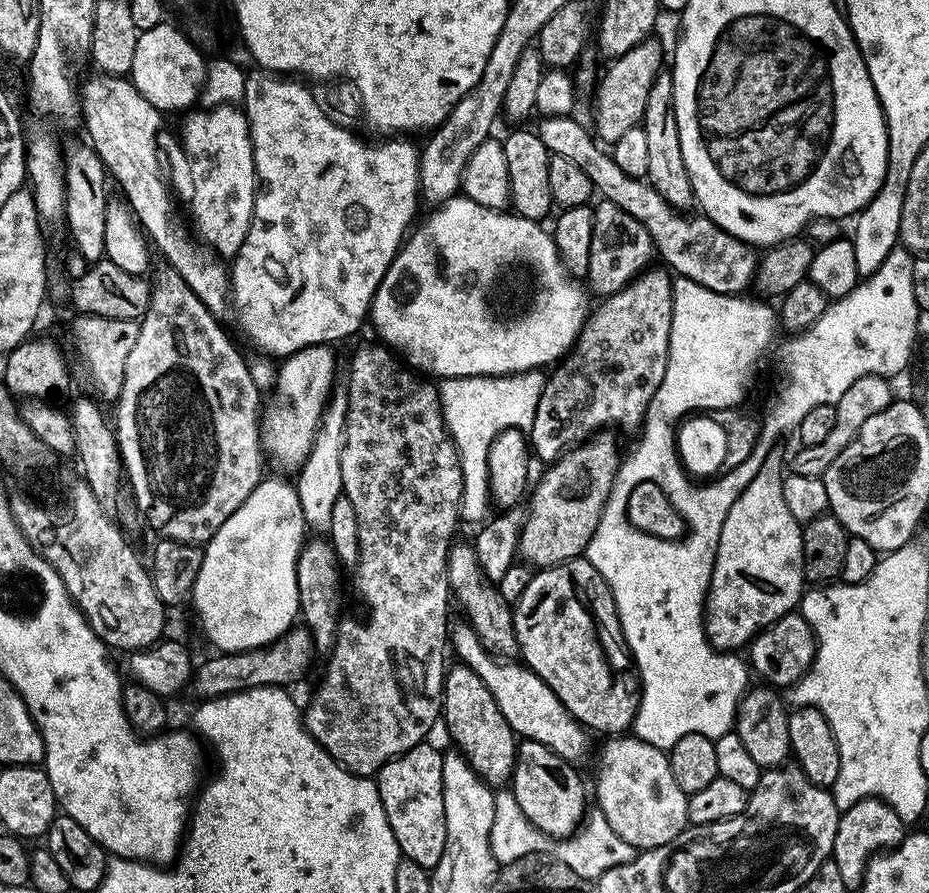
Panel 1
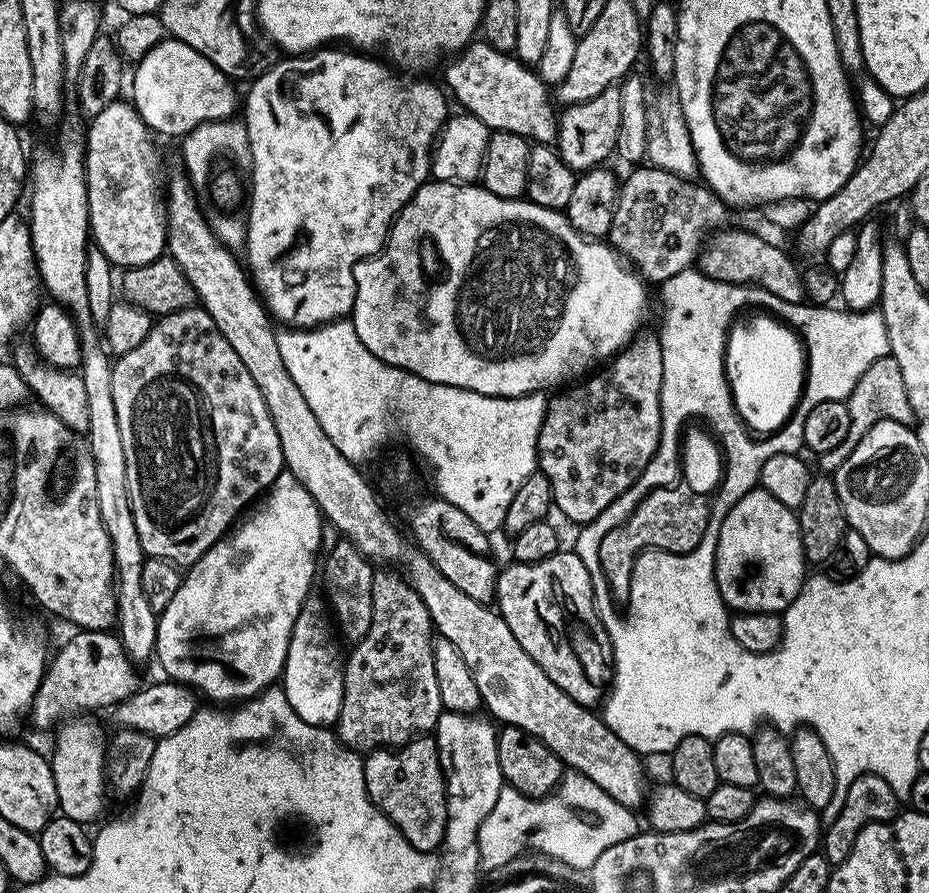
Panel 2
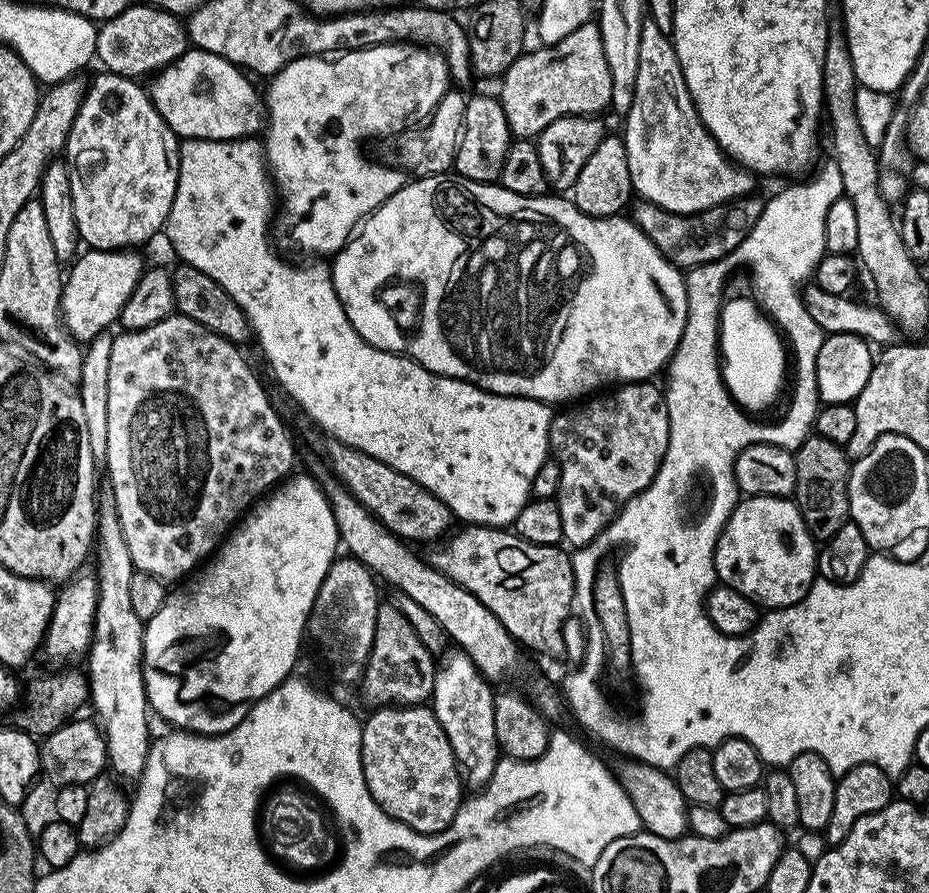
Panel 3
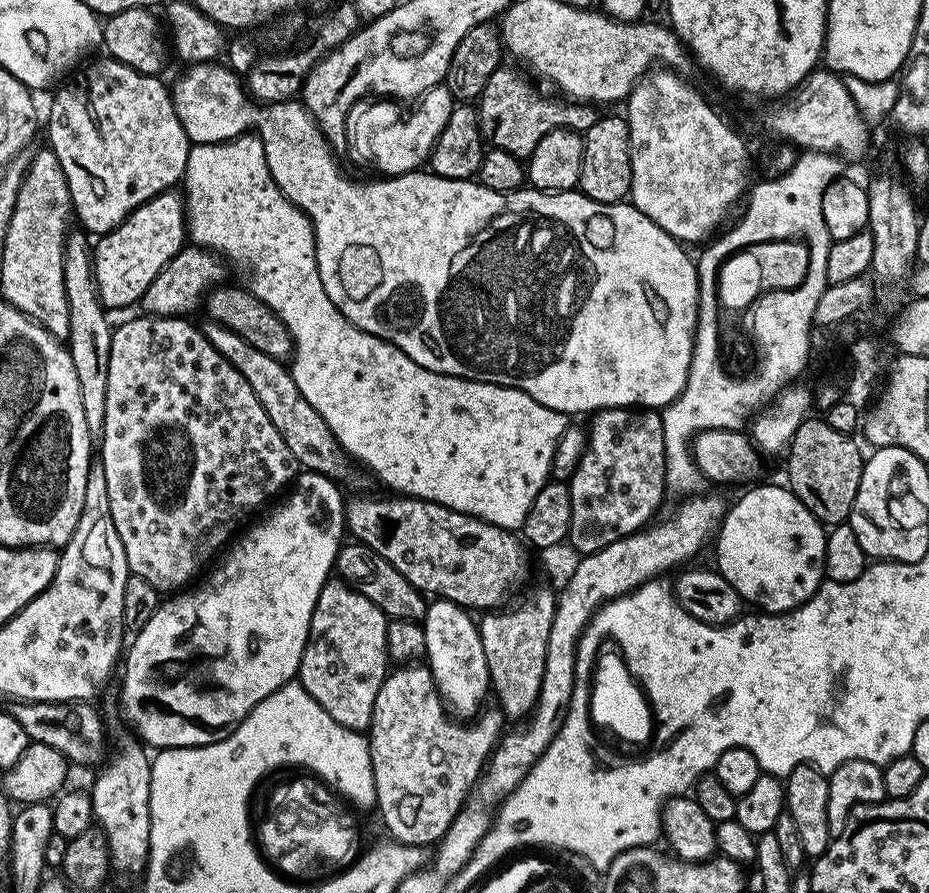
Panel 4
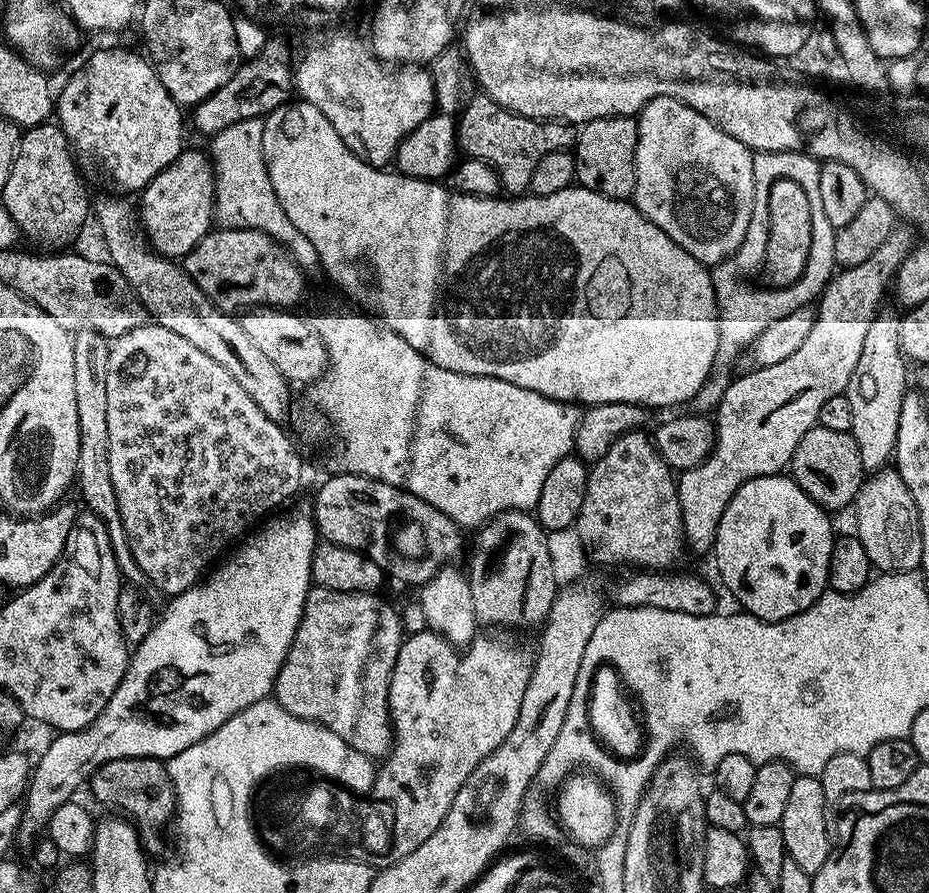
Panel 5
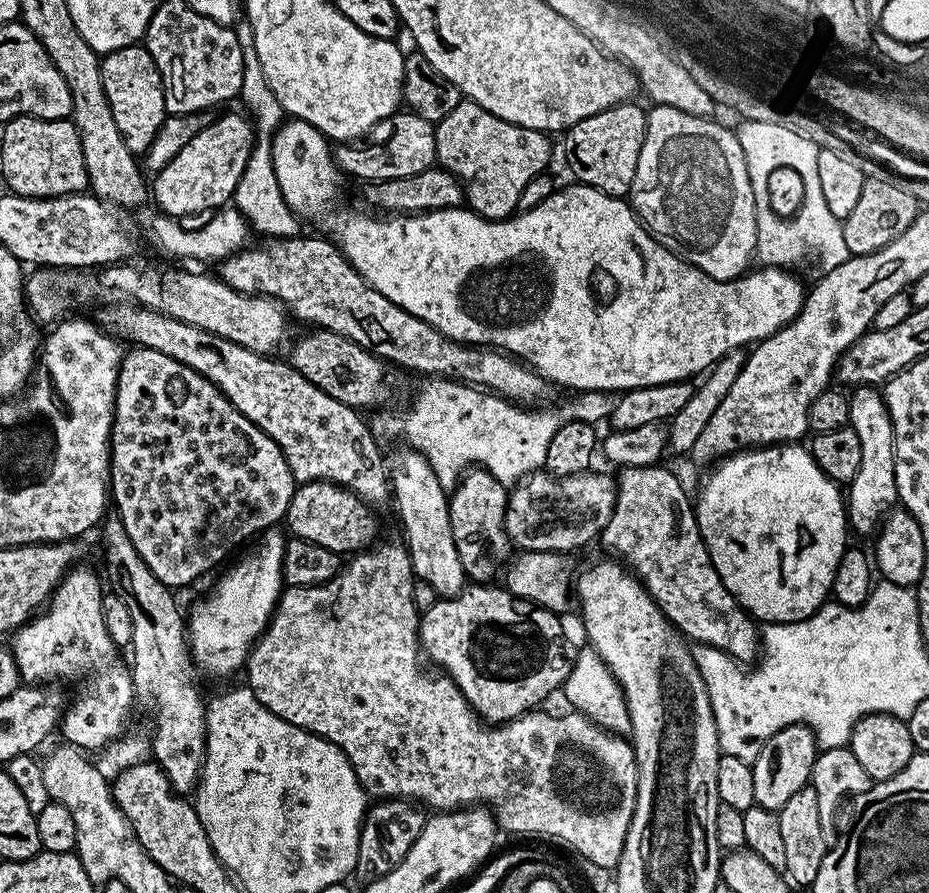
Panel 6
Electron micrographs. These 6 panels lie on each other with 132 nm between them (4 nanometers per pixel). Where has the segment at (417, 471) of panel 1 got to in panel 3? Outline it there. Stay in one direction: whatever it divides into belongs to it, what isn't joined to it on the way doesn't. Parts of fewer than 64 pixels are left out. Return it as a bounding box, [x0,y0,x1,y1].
[364,603,437,709]

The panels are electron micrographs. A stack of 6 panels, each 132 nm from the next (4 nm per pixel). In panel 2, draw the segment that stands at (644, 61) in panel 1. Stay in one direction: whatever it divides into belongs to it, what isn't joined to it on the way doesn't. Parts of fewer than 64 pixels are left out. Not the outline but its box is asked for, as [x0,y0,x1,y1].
[555,87,622,174]

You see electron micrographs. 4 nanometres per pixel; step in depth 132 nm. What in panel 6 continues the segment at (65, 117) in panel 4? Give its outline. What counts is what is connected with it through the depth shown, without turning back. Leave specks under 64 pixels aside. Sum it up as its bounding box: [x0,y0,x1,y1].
[100,43,166,154]

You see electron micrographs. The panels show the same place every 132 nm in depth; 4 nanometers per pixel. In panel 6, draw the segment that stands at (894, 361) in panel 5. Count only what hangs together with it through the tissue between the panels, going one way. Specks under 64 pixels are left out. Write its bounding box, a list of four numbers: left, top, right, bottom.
[846,386,897,536]

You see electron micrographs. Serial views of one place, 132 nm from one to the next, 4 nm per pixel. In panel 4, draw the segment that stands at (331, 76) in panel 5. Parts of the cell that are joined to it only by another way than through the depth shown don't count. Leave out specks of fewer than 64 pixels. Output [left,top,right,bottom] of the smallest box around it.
[347,83,457,177]

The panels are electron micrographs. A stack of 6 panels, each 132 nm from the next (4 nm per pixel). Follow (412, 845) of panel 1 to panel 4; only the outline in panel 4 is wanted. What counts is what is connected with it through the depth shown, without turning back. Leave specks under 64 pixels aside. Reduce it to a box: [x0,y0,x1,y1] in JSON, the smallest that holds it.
[366,662,506,846]

